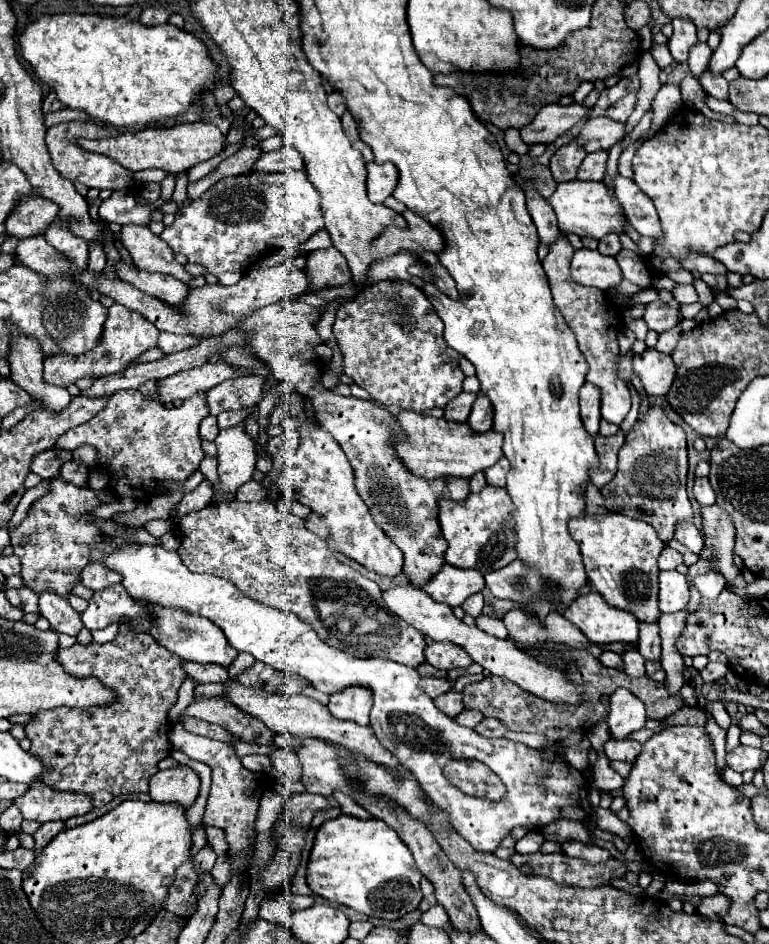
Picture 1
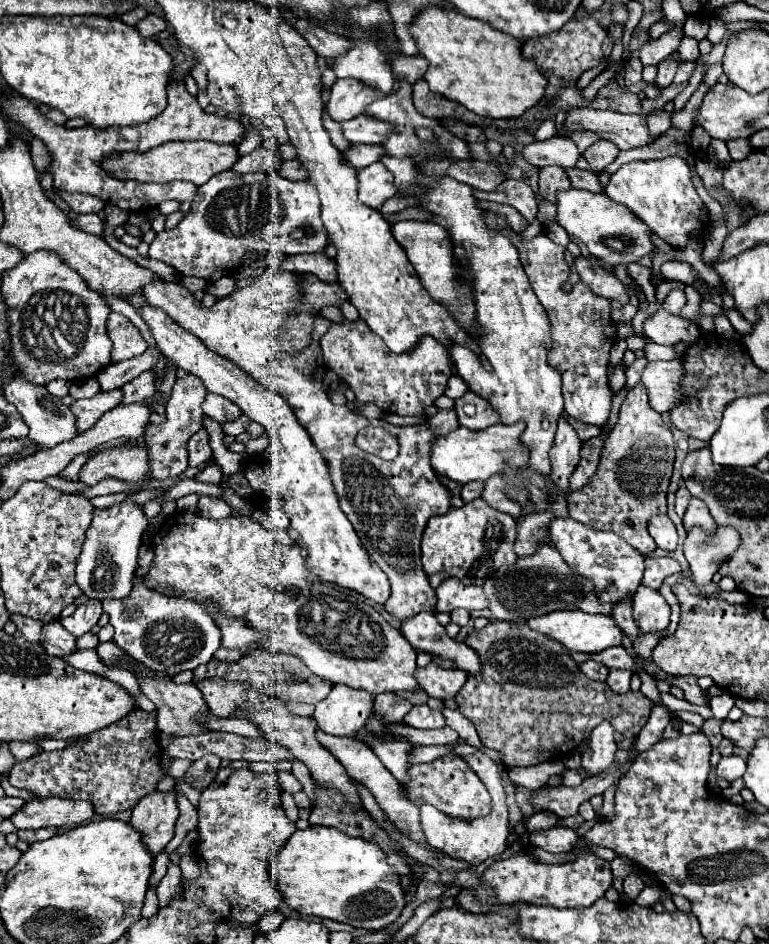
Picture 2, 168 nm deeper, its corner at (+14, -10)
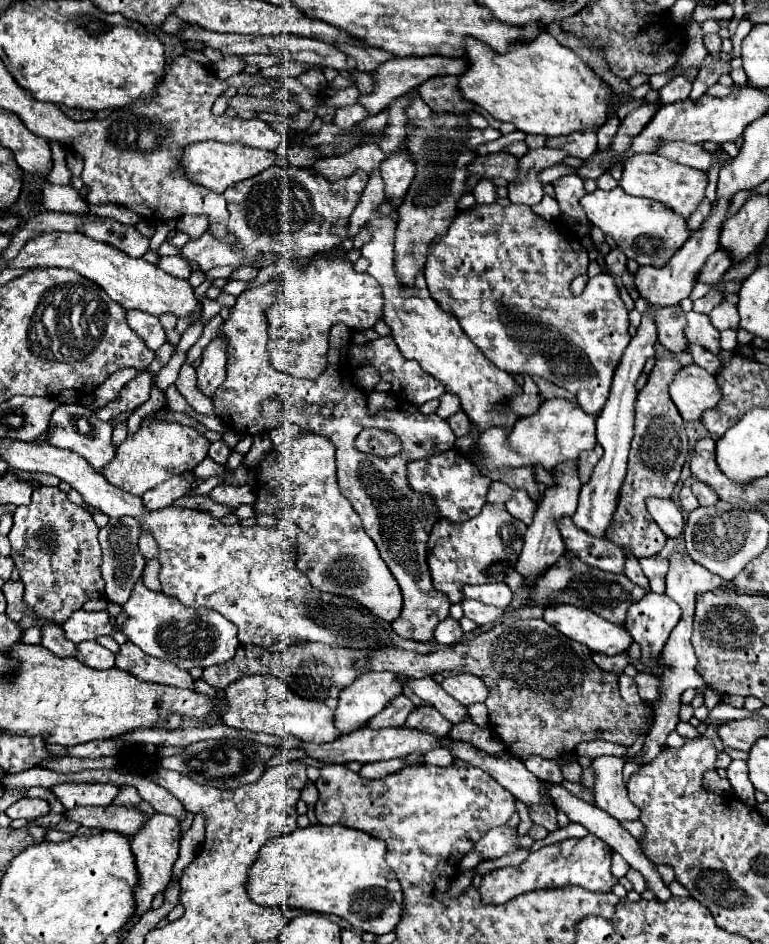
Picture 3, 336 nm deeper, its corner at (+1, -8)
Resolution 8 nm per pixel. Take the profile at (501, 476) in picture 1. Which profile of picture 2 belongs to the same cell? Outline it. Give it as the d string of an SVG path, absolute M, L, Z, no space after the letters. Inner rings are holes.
M492 475L488 481L486 481L486 489L482 493L482 499L486 503L490 503L490 507L494 507L496 511L502 511L502 513L508 513L512 515L514 519L522 513L522 507L518 501L512 501L508 495L506 495L506 483L502 479L502 475Z

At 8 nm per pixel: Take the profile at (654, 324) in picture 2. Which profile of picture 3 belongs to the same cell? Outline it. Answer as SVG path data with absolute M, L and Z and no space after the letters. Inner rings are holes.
M689 311L687 313L687 327L685 327L685 337L689 343L697 343L705 349L709 349L711 353L719 353L721 345L719 345L719 331L711 325L707 315Z

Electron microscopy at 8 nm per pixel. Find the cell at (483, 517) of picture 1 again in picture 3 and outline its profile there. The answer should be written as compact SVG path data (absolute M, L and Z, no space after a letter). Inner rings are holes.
M485 503L477 517L463 523L439 519L433 525L433 531L427 543L427 563L433 577L433 587L445 593L451 603L461 603L463 585L503 581L507 573L515 571L515 563L523 547L525 531L527 531L527 525L511 517L505 505L491 505L491 503Z

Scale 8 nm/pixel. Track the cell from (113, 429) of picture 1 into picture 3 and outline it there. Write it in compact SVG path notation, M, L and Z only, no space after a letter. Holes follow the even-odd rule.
M221 337L213 339L201 357L201 365L197 367L197 387L205 397L213 397L217 387L227 377L227 351L225 341Z

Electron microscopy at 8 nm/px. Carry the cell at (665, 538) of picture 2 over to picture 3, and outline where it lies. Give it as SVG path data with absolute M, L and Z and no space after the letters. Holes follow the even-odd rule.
M653 497L653 499L647 499L647 509L667 537L679 537L683 533L685 519L673 501Z

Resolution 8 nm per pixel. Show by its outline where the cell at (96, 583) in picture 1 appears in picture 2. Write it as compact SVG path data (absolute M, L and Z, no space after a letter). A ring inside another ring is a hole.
M122 501L108 509L94 509L82 553L76 559L76 583L90 599L124 599L132 589L132 573L136 569L136 555L142 541L142 531L148 527L142 505Z

